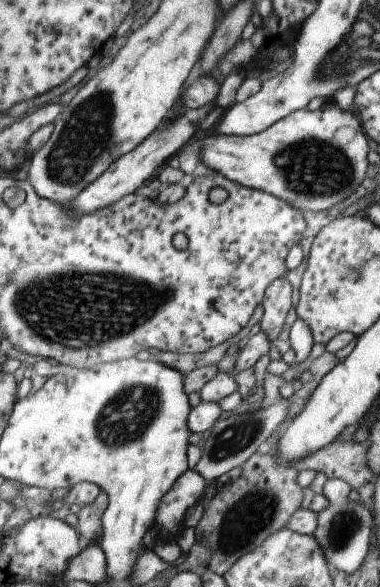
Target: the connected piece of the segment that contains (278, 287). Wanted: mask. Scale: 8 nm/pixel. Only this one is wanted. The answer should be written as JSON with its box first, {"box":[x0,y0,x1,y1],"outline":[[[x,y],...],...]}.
{"box":[260,276,292,342],"outline":[[[287,276],[277,277],[269,283],[261,302],[264,306],[264,313],[260,325],[270,338],[270,342],[280,335],[292,303],[292,284]]]}

